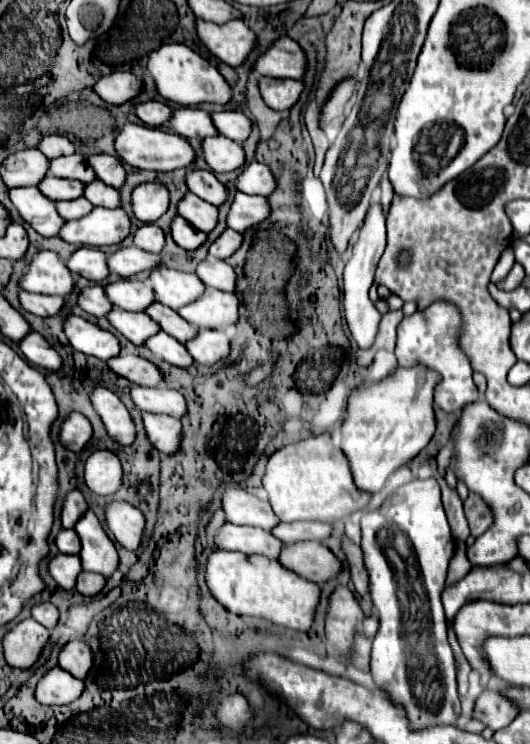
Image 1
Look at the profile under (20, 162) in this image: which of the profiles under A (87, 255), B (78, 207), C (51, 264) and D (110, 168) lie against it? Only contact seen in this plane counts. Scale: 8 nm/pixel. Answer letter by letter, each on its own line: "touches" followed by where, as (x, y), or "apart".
A: apart
B: apart
C: apart
D: apart

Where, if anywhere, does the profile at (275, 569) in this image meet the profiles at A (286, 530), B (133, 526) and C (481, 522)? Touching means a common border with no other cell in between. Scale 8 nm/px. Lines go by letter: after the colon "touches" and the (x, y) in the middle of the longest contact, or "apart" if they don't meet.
A: apart
B: apart
C: apart

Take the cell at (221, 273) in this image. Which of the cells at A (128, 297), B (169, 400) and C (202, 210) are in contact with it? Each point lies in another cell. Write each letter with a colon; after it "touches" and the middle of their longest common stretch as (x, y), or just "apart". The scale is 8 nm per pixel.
A: apart
B: apart
C: apart

